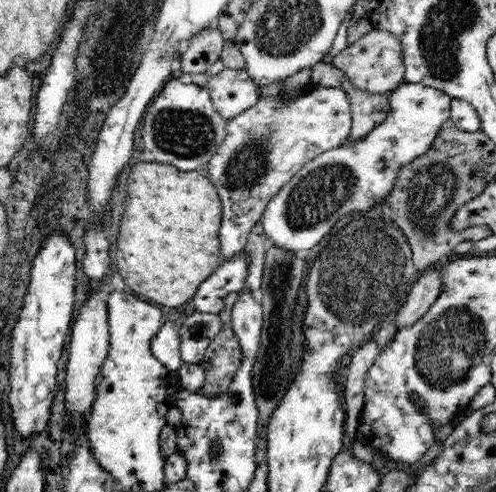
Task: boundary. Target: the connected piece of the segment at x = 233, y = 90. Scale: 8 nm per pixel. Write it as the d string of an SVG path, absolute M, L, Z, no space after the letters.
M231 70L212 75L205 87L214 110L225 120L251 108L260 98L257 85L245 70Z

